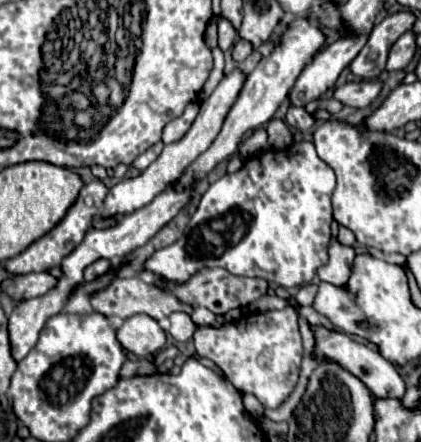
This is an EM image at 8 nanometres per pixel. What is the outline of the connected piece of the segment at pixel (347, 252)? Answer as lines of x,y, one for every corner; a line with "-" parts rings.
331,240
329,244
329,262
317,270
319,280
329,282
333,286
345,288
351,276
351,266
355,260
355,250
339,244
339,240

